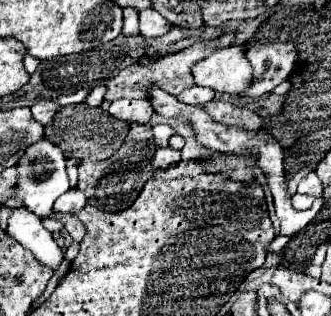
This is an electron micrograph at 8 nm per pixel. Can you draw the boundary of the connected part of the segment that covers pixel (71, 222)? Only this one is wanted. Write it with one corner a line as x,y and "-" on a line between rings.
53,212
52,219
56,219
63,223
64,229
71,235
74,241
80,243
83,239
86,229
81,221
73,214
63,214
61,212

